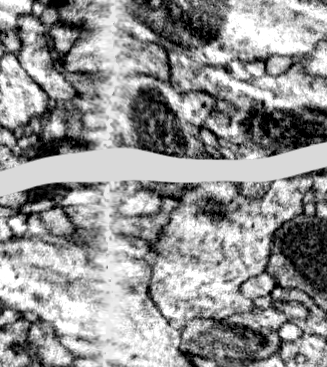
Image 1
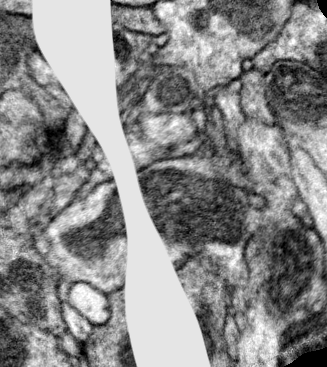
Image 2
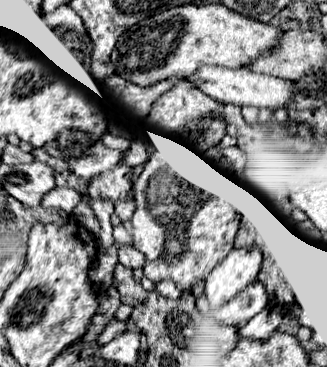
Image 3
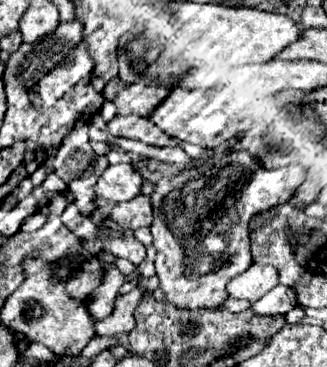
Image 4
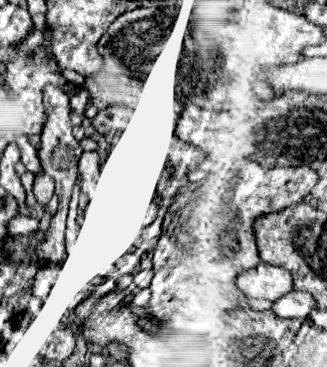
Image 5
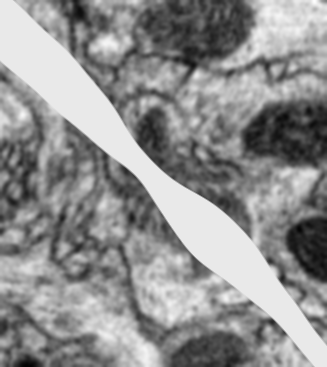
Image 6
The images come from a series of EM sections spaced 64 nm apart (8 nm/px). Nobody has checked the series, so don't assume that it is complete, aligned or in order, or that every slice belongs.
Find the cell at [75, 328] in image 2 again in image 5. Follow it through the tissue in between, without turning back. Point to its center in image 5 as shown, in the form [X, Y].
[298, 304]

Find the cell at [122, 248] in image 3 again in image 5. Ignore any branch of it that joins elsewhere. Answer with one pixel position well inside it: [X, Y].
[128, 263]

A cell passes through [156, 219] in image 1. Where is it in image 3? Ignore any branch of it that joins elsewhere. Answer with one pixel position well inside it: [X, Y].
[118, 186]

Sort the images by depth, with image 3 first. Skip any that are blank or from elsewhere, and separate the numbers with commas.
3, 2, 4, 5, 6, 1

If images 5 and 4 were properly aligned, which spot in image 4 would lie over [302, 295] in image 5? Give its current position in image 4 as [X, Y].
[288, 289]

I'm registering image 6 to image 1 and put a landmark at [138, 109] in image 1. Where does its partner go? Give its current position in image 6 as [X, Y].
[142, 126]

